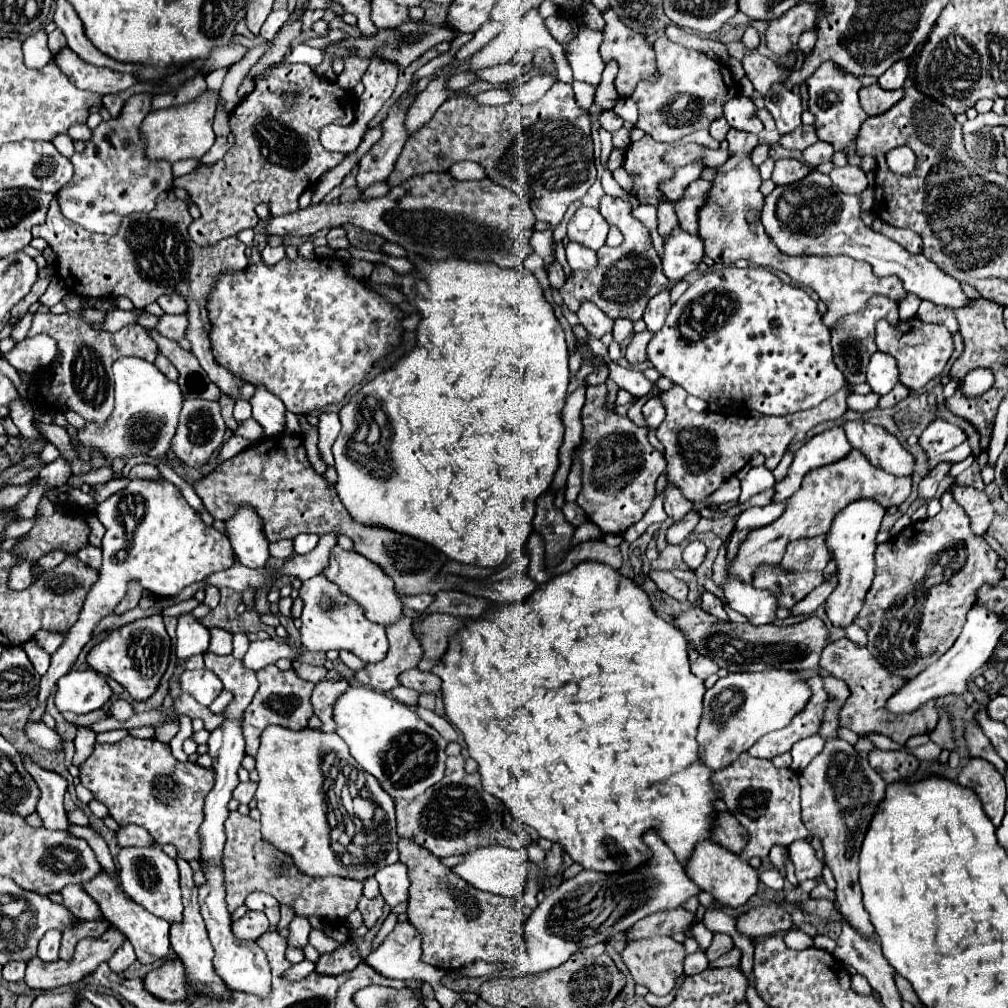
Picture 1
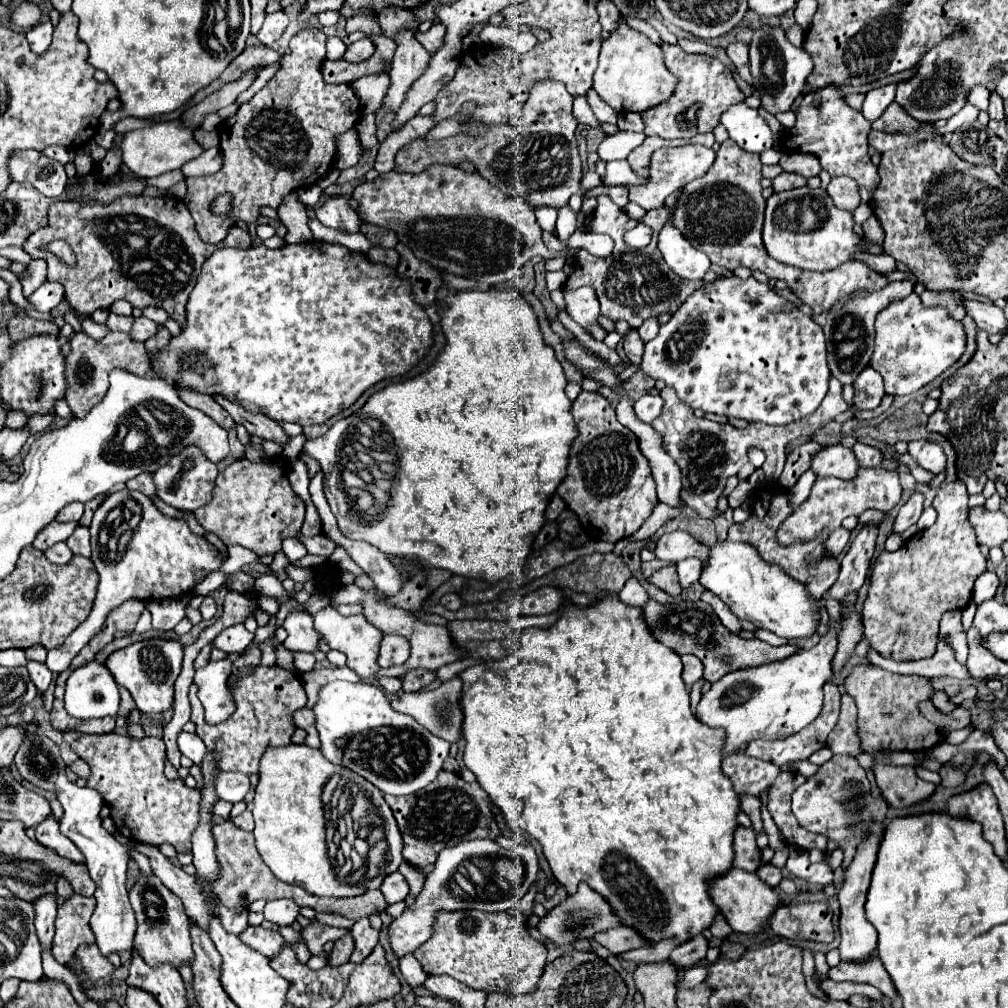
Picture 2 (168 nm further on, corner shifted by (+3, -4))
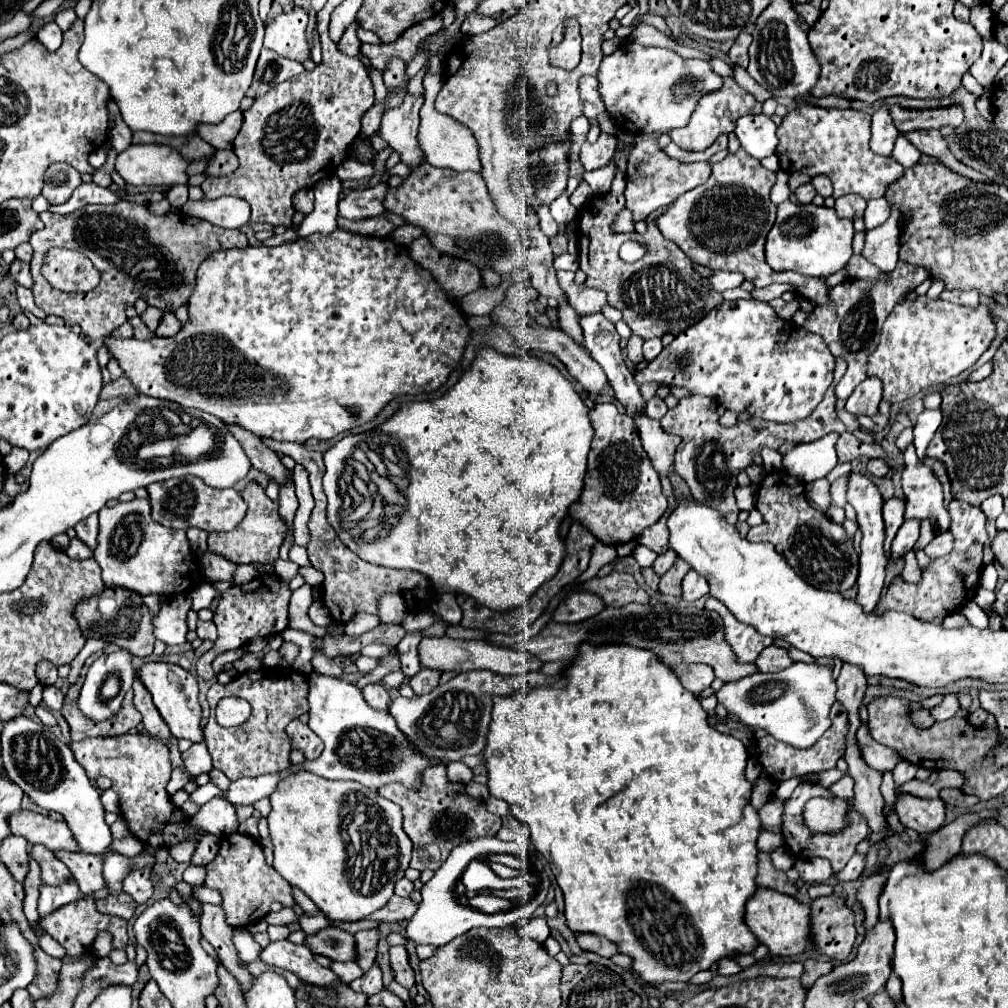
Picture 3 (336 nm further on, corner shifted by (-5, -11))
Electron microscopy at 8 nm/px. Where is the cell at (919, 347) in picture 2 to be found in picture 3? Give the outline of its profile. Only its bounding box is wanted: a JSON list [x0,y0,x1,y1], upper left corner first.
[868,295,994,403]

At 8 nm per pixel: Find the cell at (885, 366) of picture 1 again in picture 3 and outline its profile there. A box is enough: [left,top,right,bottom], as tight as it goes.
[846,377,882,417]

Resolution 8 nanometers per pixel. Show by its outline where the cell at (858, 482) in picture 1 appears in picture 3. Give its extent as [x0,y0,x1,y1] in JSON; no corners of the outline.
[830,477,848,507]

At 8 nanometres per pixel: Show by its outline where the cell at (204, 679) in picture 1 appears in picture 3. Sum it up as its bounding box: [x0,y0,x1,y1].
[216,697,252,727]

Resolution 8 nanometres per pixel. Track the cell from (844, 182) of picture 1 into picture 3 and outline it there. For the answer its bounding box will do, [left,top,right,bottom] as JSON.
[836,195,866,219]

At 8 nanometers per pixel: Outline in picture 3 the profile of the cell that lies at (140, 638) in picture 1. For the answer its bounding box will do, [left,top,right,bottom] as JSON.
[136,661,202,741]

